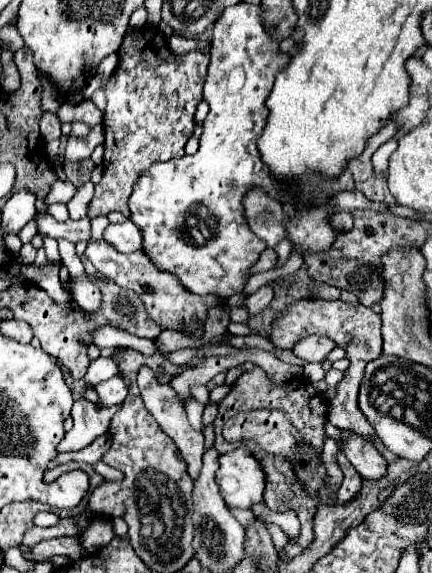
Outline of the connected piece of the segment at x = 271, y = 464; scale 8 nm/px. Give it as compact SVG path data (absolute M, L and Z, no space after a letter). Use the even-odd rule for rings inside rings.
M269 454L269 458L263 458L261 466L265 472L265 482L267 482L263 500L273 512L295 510L299 514L301 534L289 542L305 548L307 542L313 540L311 520L317 506L301 488L301 484L295 480L295 474L291 472L291 466L287 460L289 460L287 456L279 456L279 454Z

